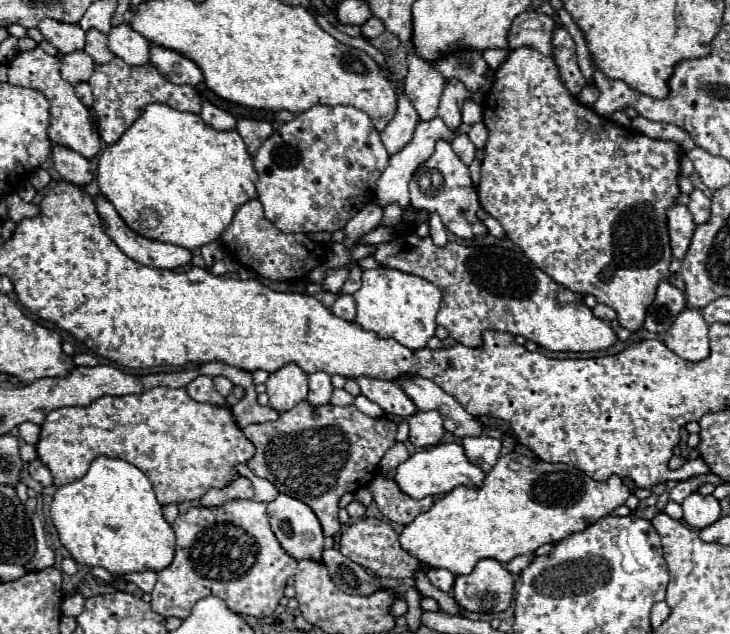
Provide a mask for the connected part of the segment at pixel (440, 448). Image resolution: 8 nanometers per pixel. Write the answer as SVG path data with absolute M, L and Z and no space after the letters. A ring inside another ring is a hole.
M437 444L433 448L421 450L413 454L407 462L399 464L395 482L399 488L409 494L411 498L425 498L425 496L437 496L437 494L447 494L457 486L469 486L469 488L481 488L485 480L485 472L471 464L465 456L465 450L461 444Z

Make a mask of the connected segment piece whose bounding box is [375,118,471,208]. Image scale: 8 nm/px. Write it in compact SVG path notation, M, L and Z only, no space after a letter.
M433 118L433 120L427 120L427 122L419 122L417 128L415 128L415 136L413 140L403 146L397 154L391 154L389 156L389 166L383 170L381 178L377 180L377 188L375 188L375 204L379 204L381 208L385 208L387 204L399 204L401 208L407 208L409 206L409 180L413 176L413 172L419 168L419 164L423 164L431 154L433 154L433 146L437 140L447 140L451 142L455 136L459 134L467 134L469 132L469 124L461 124L457 132L451 132L441 118Z

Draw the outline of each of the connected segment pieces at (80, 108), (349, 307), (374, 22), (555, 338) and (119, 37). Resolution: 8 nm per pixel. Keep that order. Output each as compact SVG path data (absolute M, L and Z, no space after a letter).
M35 48L31 52L19 52L15 60L9 64L9 84L43 92L45 98L51 102L51 120L49 120L51 142L67 146L85 158L93 158L101 150L101 136L93 126L89 108L85 108L81 100L75 96L73 86L61 78L59 66L61 66L59 58L45 54L41 48Z
M339 294L339 298L335 300L335 304L331 306L331 312L347 322L353 322L355 320L355 300L353 296L347 296L347 294Z
M371 16L371 18L361 26L361 34L363 34L365 38L377 38L377 36L383 34L383 30L385 30L383 22L381 22L379 18L375 18L375 16Z
M409 230L387 244L379 244L373 258L387 268L435 284L443 294L437 324L467 348L481 348L485 330L523 336L551 352L597 352L607 350L617 340L611 324L595 318L583 304L581 294L553 282L521 252L497 246L463 246L457 242L439 248L429 236L419 238Z
M121 22L111 28L107 34L109 38L109 50L123 58L131 66L141 66L149 62L149 42L135 32L127 22Z

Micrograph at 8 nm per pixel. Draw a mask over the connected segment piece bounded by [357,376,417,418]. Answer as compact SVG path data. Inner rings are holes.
M359 376L357 384L361 394L371 402L379 404L385 414L395 414L401 418L409 418L417 412L415 404L407 398L407 394L391 380L379 380L369 376Z

